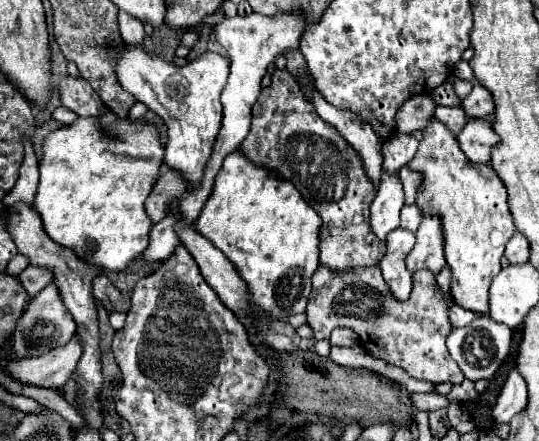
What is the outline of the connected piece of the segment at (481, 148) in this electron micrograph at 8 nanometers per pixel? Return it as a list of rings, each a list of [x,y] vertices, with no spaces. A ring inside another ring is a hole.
[[[471,118],[457,134],[459,148],[471,162],[487,164],[491,158],[491,148],[499,142],[499,136],[493,132],[491,124],[485,120]]]

